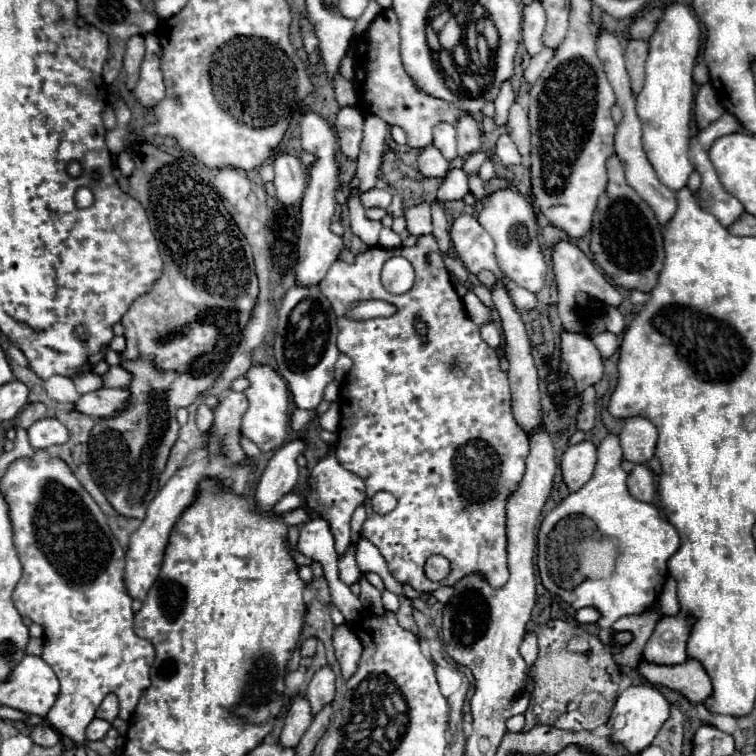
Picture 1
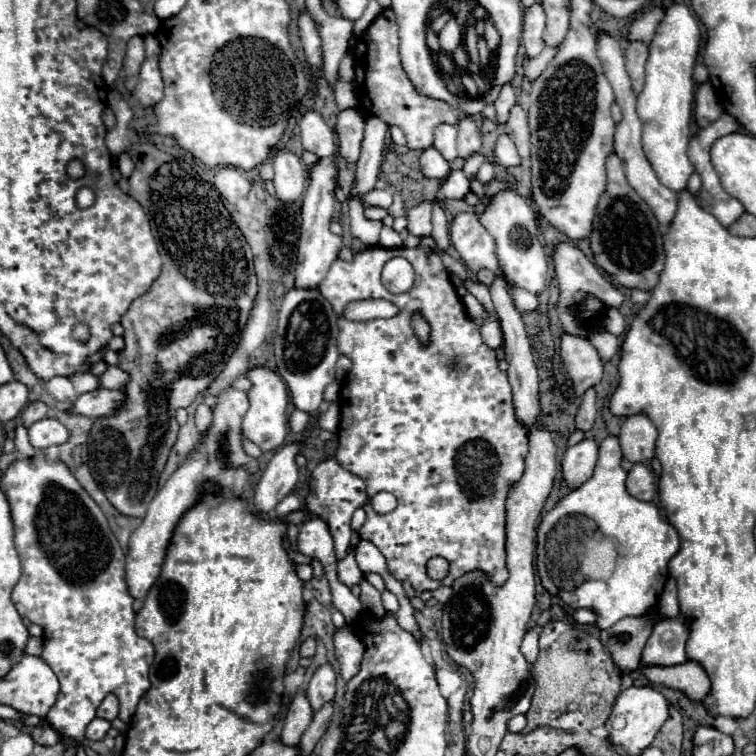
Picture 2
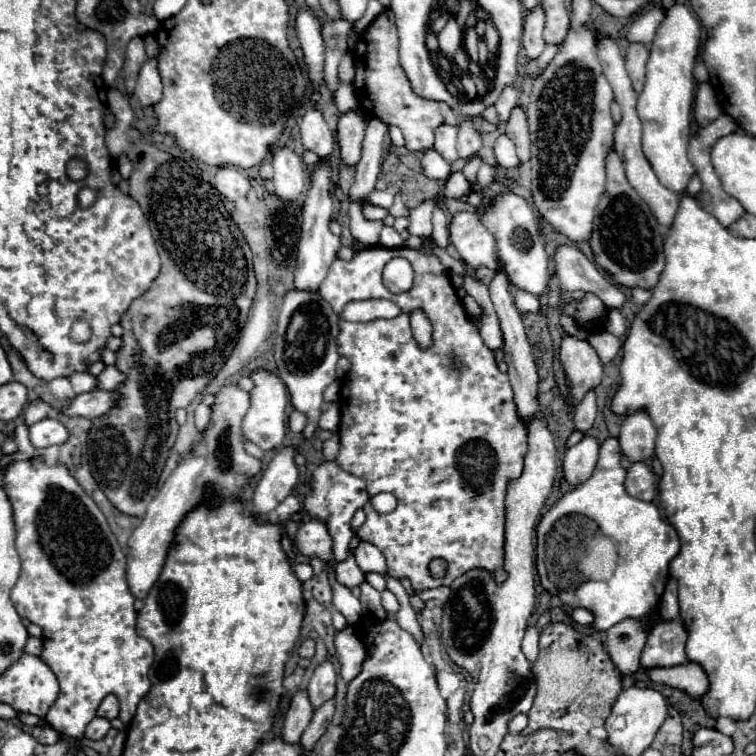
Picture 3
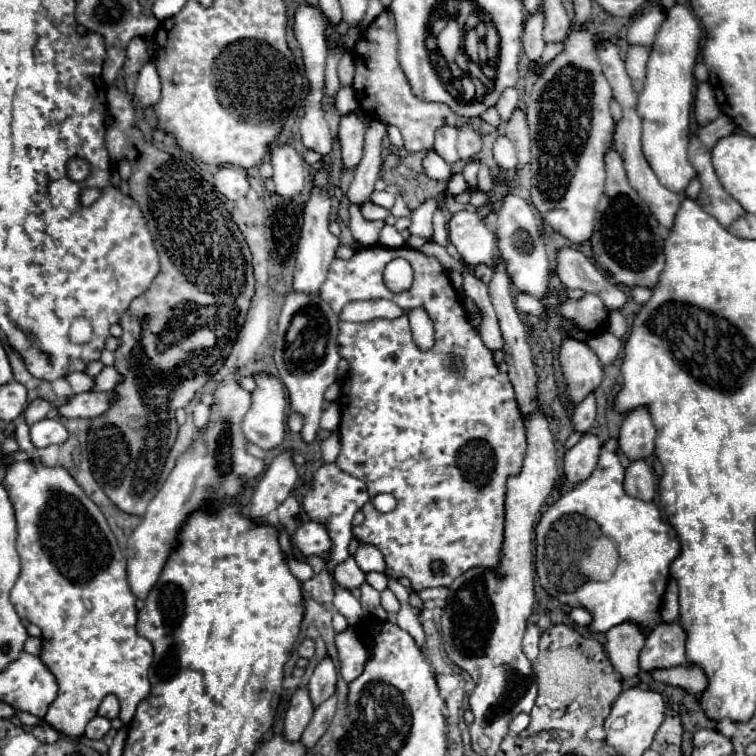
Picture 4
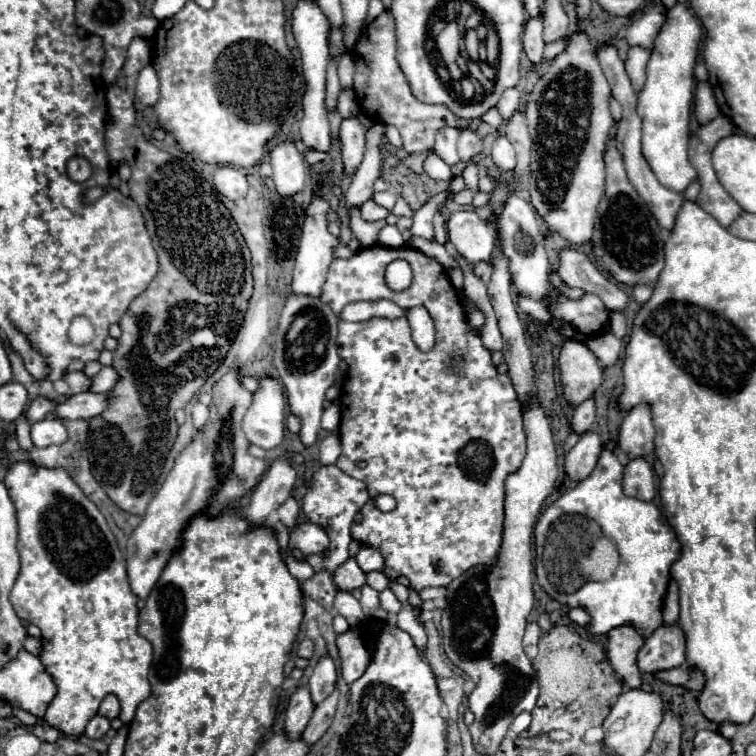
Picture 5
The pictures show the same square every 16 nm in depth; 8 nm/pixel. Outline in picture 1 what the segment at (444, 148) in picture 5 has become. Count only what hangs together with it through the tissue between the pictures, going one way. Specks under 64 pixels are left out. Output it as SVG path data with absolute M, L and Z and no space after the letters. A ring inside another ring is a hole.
M440 122L434 128L434 146L444 154L444 158L456 158L456 130L448 122Z

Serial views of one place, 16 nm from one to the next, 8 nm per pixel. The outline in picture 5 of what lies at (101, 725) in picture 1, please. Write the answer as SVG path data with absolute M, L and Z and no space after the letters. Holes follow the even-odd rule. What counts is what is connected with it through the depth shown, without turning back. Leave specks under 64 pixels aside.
M94 716L88 726L86 726L86 736L88 738L104 738L104 734L110 730L110 720L104 716Z

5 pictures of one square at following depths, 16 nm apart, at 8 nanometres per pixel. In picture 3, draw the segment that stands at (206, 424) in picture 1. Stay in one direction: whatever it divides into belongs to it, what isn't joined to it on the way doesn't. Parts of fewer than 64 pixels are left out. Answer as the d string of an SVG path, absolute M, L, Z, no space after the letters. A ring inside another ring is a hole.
M198 404L198 406L196 406L196 412L194 412L194 422L196 422L196 428L198 428L200 432L202 432L204 428L208 428L210 418L212 418L212 410L210 410L206 404Z

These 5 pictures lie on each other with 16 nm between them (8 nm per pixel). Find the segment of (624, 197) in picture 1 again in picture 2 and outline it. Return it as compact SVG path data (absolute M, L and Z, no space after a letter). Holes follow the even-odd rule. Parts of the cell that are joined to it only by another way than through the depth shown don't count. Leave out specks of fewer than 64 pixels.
M616 154L608 158L608 186L604 198L598 202L594 216L594 228L590 234L590 248L596 264L612 278L616 286L652 290L658 282L658 274L664 268L662 232L658 232L658 220L650 206L636 194L624 178L624 166Z

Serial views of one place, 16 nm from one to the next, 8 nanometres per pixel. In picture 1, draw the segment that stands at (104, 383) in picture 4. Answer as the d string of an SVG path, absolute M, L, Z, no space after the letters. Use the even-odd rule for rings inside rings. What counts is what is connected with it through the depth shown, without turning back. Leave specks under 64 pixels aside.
M112 366L108 374L102 376L104 378L104 386L106 388L124 388L132 382L132 372L120 368L120 366Z

